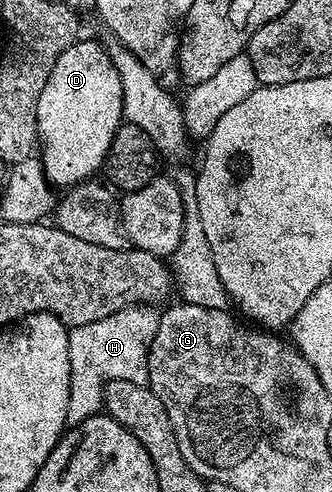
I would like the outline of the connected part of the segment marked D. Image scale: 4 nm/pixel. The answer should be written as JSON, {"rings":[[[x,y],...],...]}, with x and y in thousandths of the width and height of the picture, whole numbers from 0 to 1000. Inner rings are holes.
{"rings":[[[226,81],[193,104],[193,112],[181,112],[181,120],[169,120],[169,136],[157,136],[157,152],[145,152],[145,169],[133,169],[133,185],[120,185],[120,201],[108,209],[108,250],[114,252],[114,295],[120,297],[120,321],[127,325],[127,341],[139,350],[139,366],[154,378],[220,380],[262,364],[286,358],[283,350],[304,346],[319,333],[319,317],[325,315],[325,299],[337,291],[337,283],[349,274],[349,266],[373,250],[367,234],[367,193],[364,165],[355,150],[355,134],[340,114],[319,110],[319,100],[307,91],[292,91],[283,83]]]}

